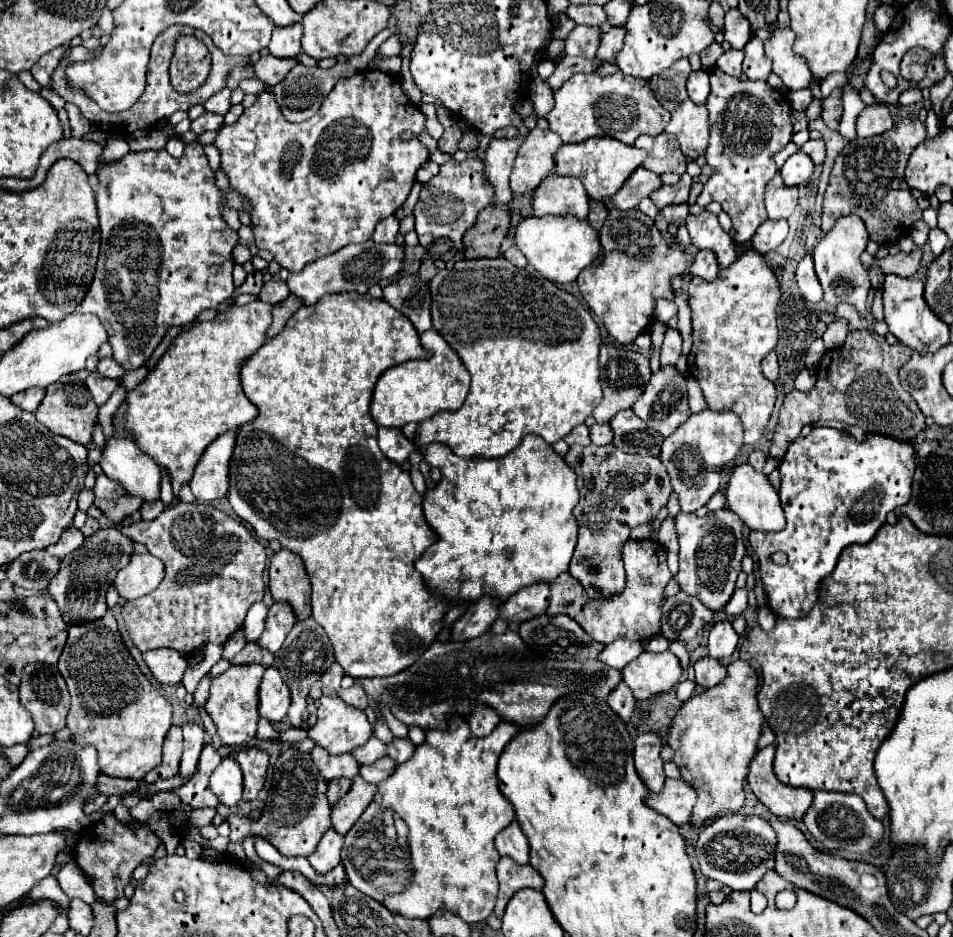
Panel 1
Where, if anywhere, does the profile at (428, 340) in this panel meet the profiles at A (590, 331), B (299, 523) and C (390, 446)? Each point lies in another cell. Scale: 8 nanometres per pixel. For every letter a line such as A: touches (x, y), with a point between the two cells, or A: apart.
A: touches (463, 365)
B: touches (392, 367)
C: touches (390, 427)

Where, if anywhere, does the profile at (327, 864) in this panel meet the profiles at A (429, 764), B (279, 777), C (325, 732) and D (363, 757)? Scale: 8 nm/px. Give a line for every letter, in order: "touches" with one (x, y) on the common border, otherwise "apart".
A: touches (341, 849)
B: touches (318, 843)
C: apart
D: apart

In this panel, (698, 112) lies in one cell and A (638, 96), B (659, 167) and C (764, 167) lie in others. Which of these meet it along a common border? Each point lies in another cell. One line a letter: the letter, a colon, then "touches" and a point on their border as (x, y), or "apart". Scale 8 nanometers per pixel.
A: touches (667, 122)
B: touches (678, 143)
C: touches (708, 128)

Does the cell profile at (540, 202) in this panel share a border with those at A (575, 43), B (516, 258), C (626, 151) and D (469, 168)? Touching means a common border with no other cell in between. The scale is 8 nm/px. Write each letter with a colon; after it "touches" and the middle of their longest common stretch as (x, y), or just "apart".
A: apart
B: apart
C: touches (577, 179)
D: apart

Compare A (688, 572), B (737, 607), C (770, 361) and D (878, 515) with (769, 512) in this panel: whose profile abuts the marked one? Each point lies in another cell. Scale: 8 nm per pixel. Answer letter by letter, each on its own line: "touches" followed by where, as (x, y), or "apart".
A: touches (736, 514)
B: apart
C: apart
D: touches (784, 517)

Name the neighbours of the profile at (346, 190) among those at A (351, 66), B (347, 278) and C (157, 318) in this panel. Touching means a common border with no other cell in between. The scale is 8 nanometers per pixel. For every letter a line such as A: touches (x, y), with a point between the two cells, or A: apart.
A: touches (321, 102)
B: touches (330, 255)
C: touches (245, 197)

